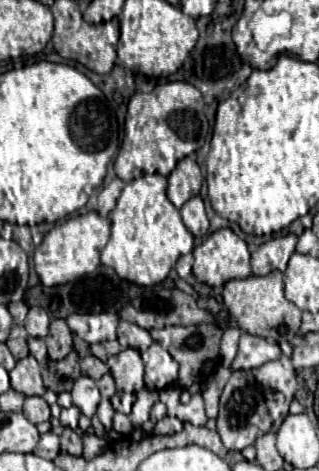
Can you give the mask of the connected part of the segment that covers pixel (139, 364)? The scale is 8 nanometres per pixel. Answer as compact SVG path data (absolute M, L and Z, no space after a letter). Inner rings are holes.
M134 348L122 350L120 354L116 354L108 360L108 368L116 380L118 390L136 394L144 388L144 380L142 380L144 362L142 362L138 350L134 350Z

